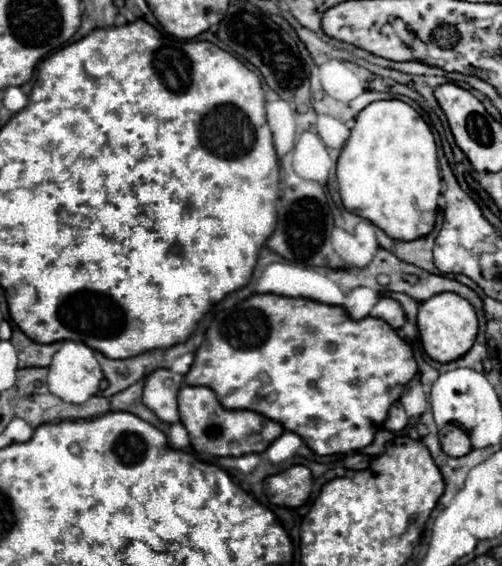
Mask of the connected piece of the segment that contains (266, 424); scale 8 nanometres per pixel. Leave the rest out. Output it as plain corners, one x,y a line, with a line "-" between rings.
181,386
179,390
179,414
189,432
191,444
197,452
209,452
213,456
243,456
251,452
265,452
271,440
275,440
283,426
253,410
225,410
215,392
207,386

